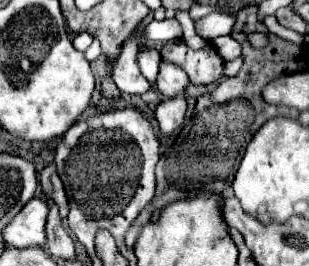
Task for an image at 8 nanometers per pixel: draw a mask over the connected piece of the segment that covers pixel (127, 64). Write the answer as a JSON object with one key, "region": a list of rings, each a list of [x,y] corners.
{"region":[[[130,40],[120,56],[116,58],[114,62],[114,68],[112,68],[112,80],[114,84],[118,86],[120,92],[126,92],[126,94],[144,94],[146,90],[152,88],[152,84],[140,74],[140,68],[138,68],[138,62],[136,62],[136,42]]]}

